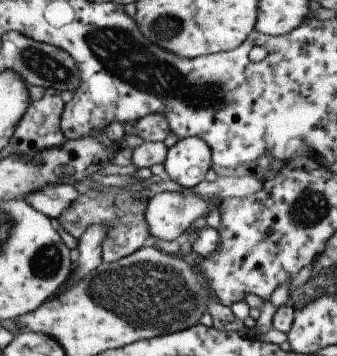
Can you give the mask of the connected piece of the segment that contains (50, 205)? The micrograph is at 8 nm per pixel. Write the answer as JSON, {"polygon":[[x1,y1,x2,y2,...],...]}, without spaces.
{"polygon":[[71,184,47,185,31,192,23,199,34,209,48,218,58,218,76,200,79,193]]}

